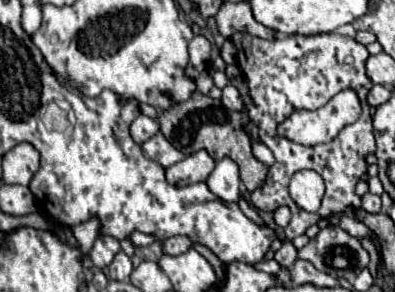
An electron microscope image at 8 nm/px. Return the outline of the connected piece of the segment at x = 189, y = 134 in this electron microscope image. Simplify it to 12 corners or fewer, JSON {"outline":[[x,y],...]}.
{"outline":[[194,92],[162,110],[160,132],[186,156],[232,158],[248,192],[268,166],[244,112]]}

